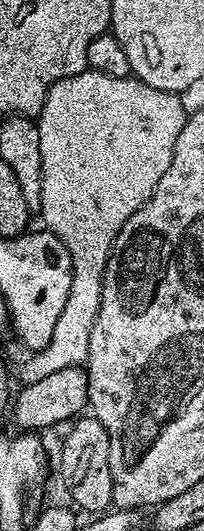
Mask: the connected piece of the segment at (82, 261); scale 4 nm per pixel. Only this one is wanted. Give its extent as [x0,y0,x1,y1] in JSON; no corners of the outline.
[21,69,188,384]

